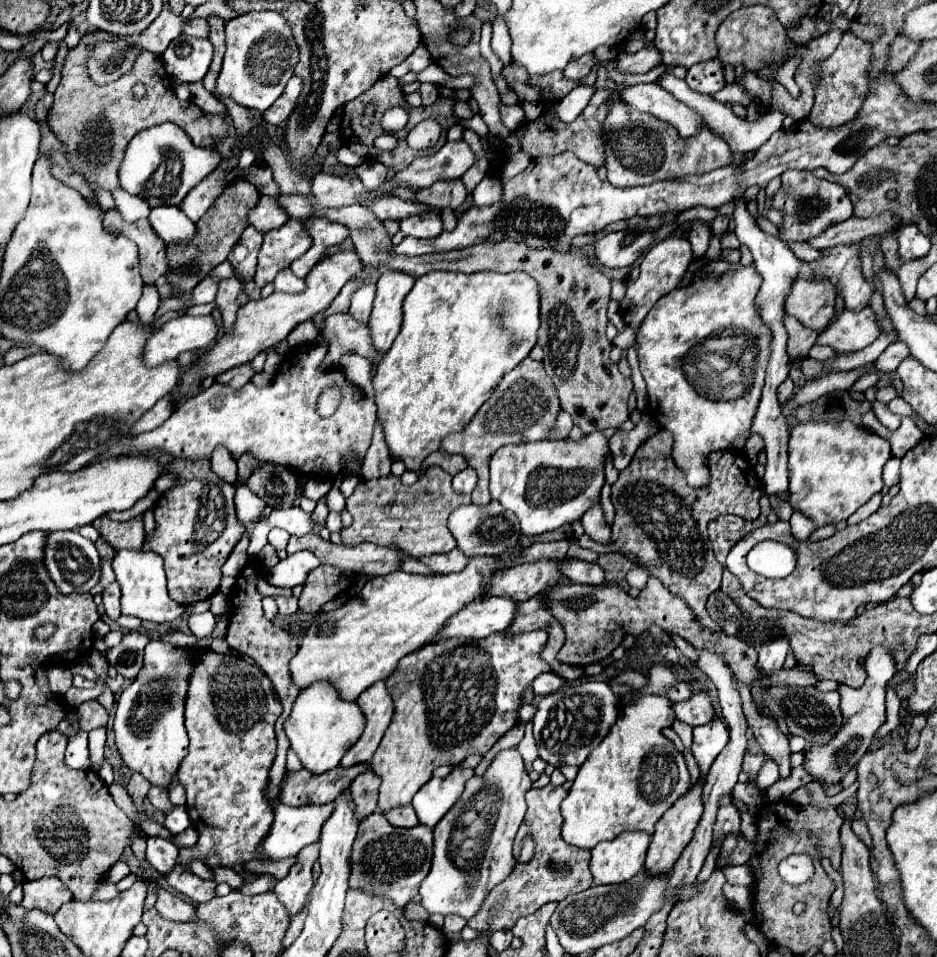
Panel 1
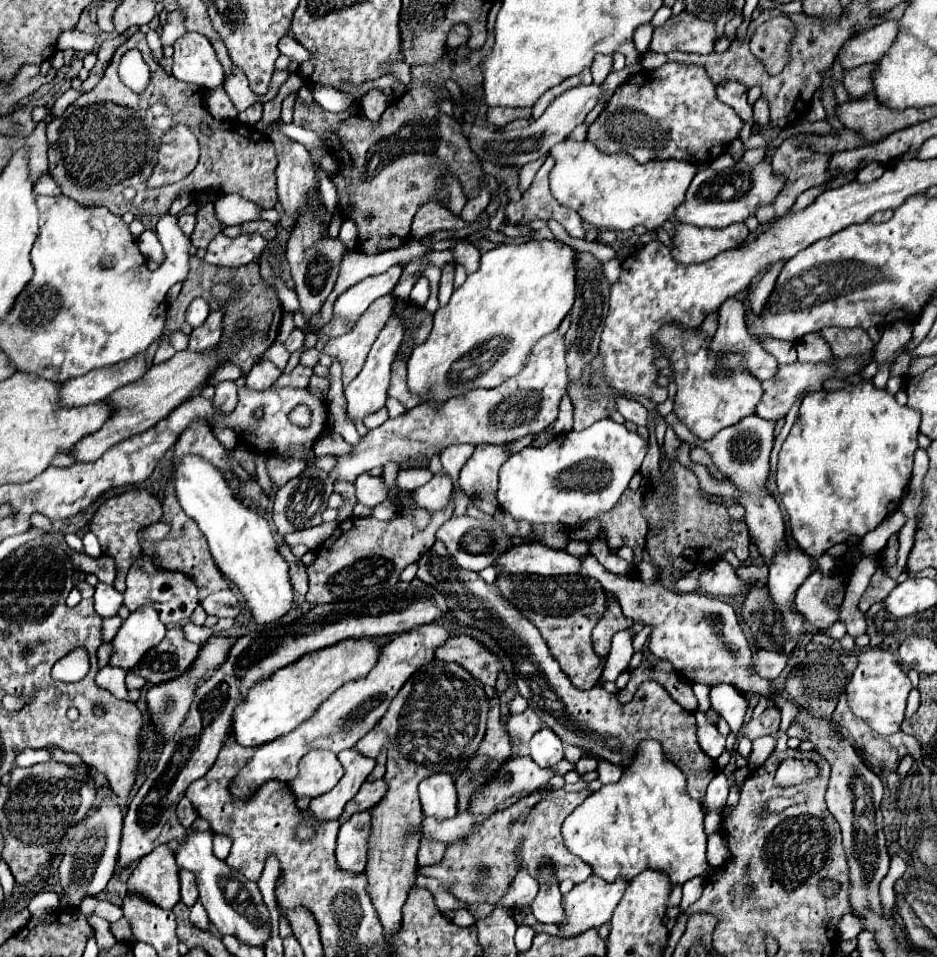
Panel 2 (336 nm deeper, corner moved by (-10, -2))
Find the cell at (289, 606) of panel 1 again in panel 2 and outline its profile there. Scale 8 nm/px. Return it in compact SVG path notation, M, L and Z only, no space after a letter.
M281 545L279 547L279 553L285 557L287 565L289 565L289 575L291 575L291 585L293 585L293 591L299 593L299 595L305 595L307 593L307 571L301 563L301 559L297 559L289 545Z

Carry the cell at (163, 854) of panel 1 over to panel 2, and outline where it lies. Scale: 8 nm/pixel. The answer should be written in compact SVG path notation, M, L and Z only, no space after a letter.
M181 869L179 879L181 879L181 901L191 907L197 901L197 895L199 895L197 885L195 885L195 875L191 871Z

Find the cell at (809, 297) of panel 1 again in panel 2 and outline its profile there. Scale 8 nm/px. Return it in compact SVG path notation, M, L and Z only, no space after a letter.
M827 327L821 331L821 337L831 345L835 357L853 357L853 355L869 355L875 343L869 339L865 329L839 329Z

